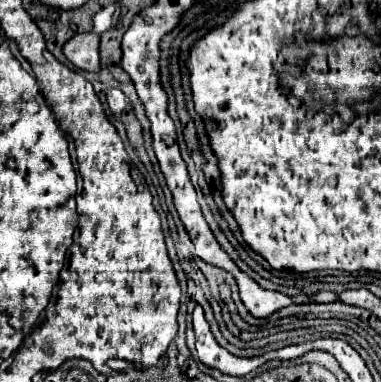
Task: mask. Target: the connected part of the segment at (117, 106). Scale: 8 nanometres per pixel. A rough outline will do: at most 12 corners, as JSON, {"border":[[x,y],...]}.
{"border":[[120,89],[106,91],[106,103],[114,115],[126,107],[126,95]]}

